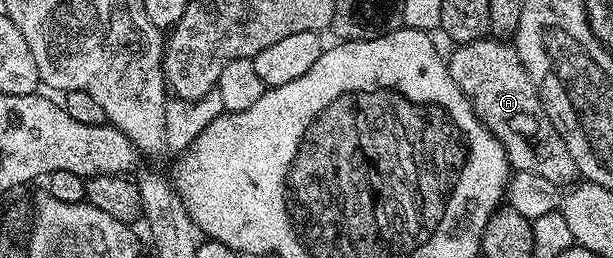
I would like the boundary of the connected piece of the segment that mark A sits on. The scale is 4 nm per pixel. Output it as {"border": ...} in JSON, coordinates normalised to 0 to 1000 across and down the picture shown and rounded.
{"border":[[[791,151],[768,159],[759,174],[744,174],[739,194],[739,205],[729,209],[728,221],[734,306],[747,322],[754,368],[760,368],[760,384],[770,403],[777,457],[804,516],[812,554],[819,554],[830,643],[837,659],[855,659],[884,678],[886,690],[897,694],[899,709],[909,721],[931,721],[943,686],[936,601],[930,601],[930,570],[923,570],[917,523],[910,523],[904,477],[897,477],[897,446],[891,446],[891,415],[884,399],[881,360],[865,306],[840,171],[822,151]]]}

